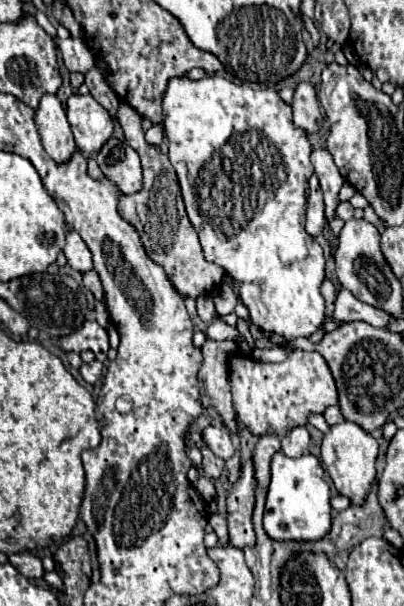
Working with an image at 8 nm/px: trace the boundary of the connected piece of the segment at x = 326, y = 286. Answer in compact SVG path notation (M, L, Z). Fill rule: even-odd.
M326 279L324 283L322 283L322 297L324 297L324 301L326 301L326 313L330 315L332 311L334 311L334 299L336 299L336 289L334 289L334 285Z

